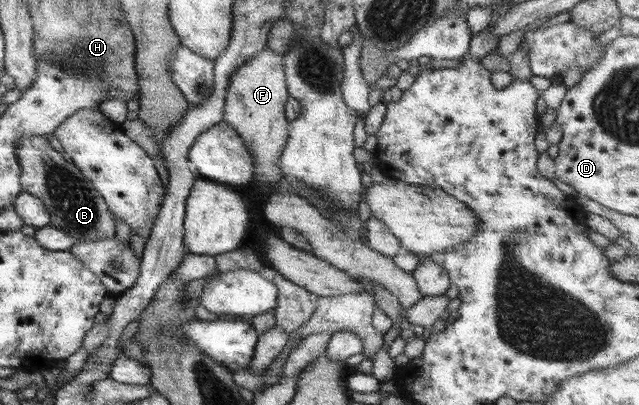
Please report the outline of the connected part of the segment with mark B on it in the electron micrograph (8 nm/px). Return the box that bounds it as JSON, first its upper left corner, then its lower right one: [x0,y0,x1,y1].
[16,134,116,243]

